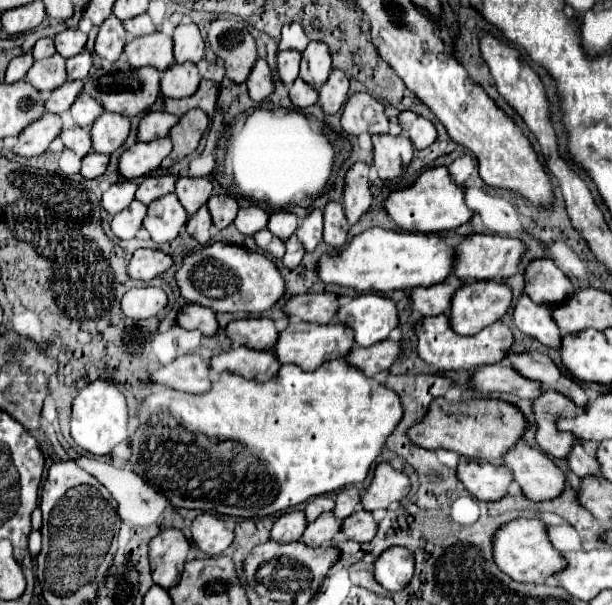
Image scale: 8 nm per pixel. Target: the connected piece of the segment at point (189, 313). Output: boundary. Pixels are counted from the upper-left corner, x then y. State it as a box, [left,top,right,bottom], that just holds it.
[177,303,217,335]

